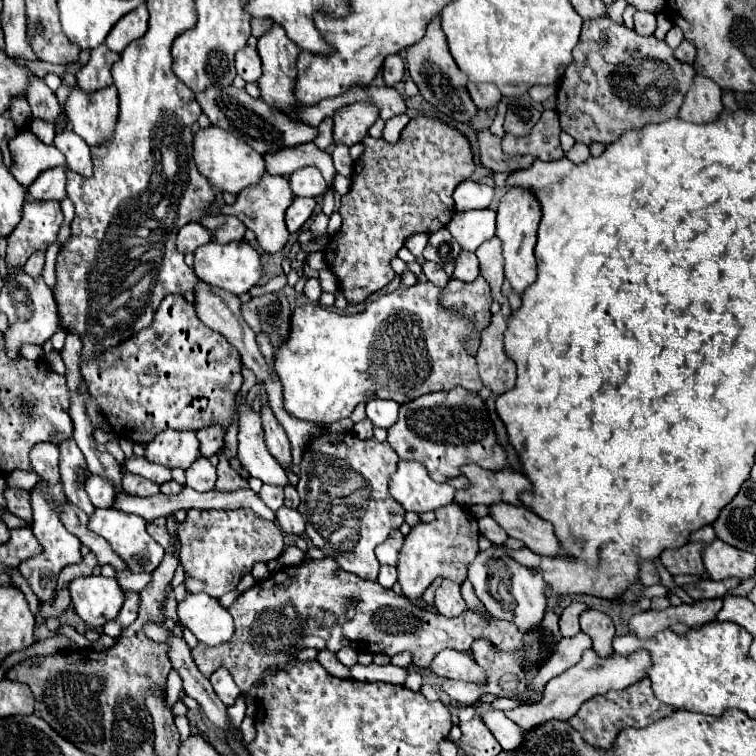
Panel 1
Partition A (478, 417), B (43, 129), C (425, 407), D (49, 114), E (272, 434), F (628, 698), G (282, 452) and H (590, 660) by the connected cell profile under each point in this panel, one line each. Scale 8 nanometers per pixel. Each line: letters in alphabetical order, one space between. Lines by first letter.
A C
B
D
E G
F
H

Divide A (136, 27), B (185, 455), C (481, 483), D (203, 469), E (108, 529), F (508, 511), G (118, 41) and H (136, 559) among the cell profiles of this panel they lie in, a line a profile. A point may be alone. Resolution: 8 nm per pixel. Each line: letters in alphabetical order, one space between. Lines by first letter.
A G
B
C
D
E H
F

